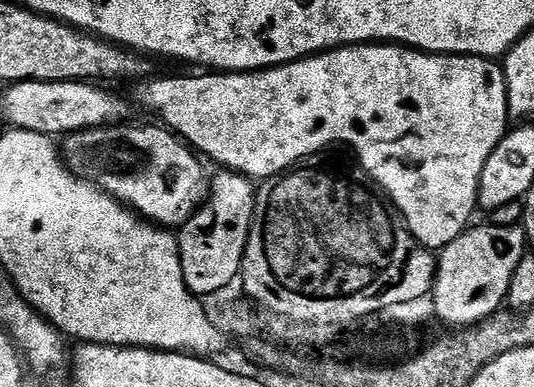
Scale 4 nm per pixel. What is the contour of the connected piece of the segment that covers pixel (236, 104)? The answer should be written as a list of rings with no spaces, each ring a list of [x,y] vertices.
[[[370,43],[368,45],[347,45],[344,49],[331,49],[327,53],[315,53],[311,57],[304,57],[301,61],[292,61],[286,65],[277,65],[274,69],[255,69],[251,73],[226,73],[224,71],[205,71],[202,72],[202,77],[160,77],[160,75],[154,76],[152,79],[142,79],[132,86],[133,97],[132,100],[142,105],[149,113],[154,113],[156,120],[160,122],[164,128],[177,134],[180,140],[188,143],[198,154],[210,157],[215,164],[221,165],[222,170],[232,171],[235,173],[242,173],[244,177],[250,179],[264,179],[267,177],[274,177],[276,173],[281,173],[285,169],[290,169],[297,161],[302,161],[305,157],[311,157],[320,154],[328,145],[333,145],[336,141],[342,141],[345,145],[353,145],[353,149],[357,152],[356,160],[361,164],[364,169],[370,173],[374,181],[381,186],[386,197],[389,198],[392,204],[396,205],[398,213],[401,214],[405,224],[408,225],[410,231],[413,232],[413,238],[426,249],[430,251],[440,251],[445,246],[452,243],[458,235],[465,232],[467,226],[470,224],[469,216],[472,215],[473,209],[478,208],[477,204],[477,188],[479,187],[479,179],[481,178],[481,172],[483,167],[487,163],[487,159],[491,155],[491,151],[495,151],[497,146],[503,138],[507,130],[510,128],[511,122],[509,120],[509,104],[507,103],[507,87],[505,86],[505,71],[504,68],[496,60],[487,57],[470,57],[468,55],[450,55],[447,53],[423,53],[419,49],[410,49],[408,47],[402,47],[392,43]]]

